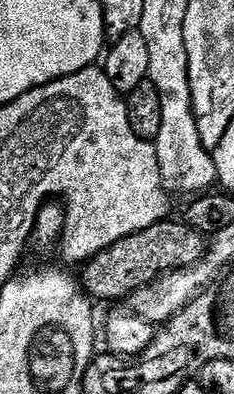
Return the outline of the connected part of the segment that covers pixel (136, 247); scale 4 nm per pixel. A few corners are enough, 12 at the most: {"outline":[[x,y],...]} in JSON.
{"outline":[[162,220],[84,263],[90,299],[128,299],[202,261],[206,235]]}

